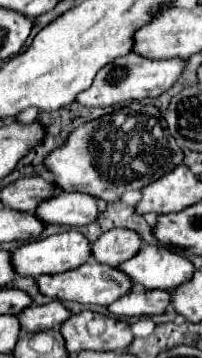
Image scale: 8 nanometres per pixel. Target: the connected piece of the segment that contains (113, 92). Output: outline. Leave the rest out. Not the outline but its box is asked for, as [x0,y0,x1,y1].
[75,53,185,107]

